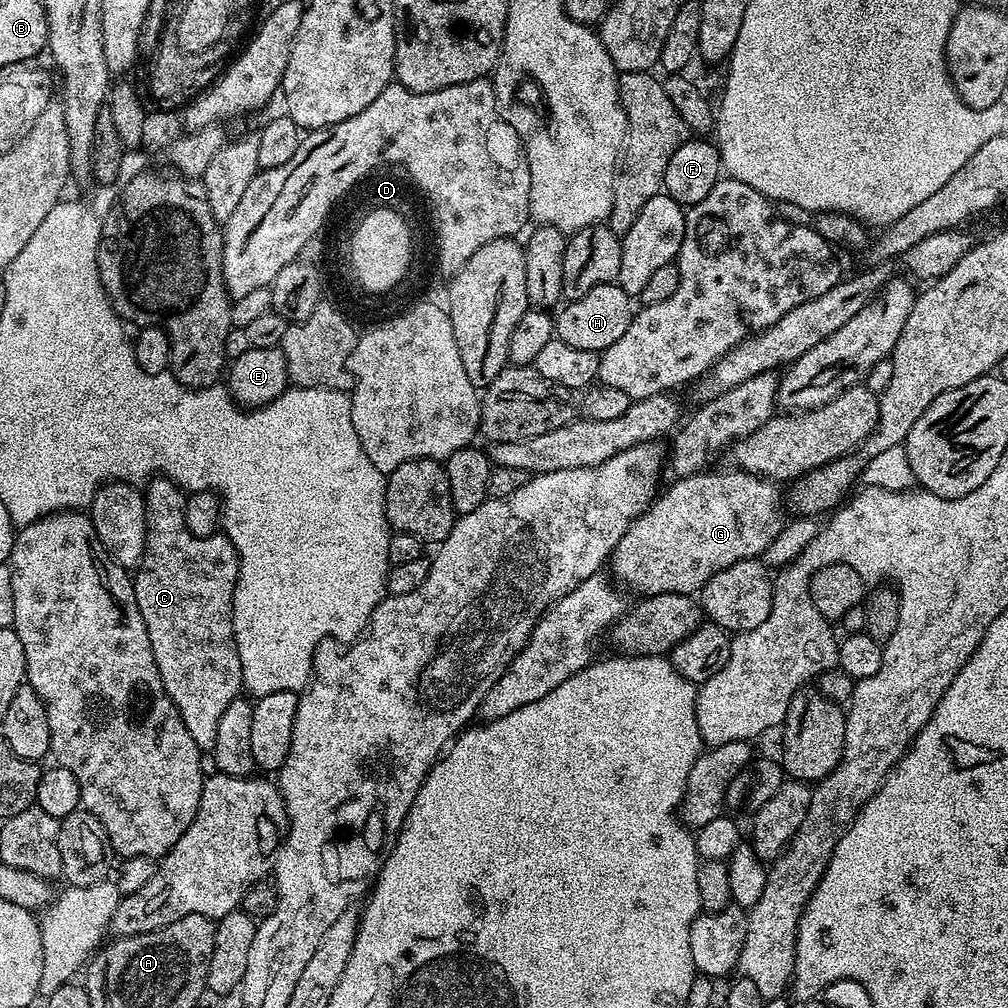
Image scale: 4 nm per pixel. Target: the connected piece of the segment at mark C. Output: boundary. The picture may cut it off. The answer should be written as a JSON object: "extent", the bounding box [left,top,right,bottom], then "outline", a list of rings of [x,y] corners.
{"extent":[134,478,244,750],"outline":[[[156,478],[147,488],[143,493],[147,516],[145,552],[134,572],[138,610],[142,610],[142,622],[146,622],[146,630],[150,634],[150,650],[154,650],[154,662],[158,666],[158,674],[162,674],[166,694],[170,694],[182,722],[186,722],[190,738],[194,738],[200,749],[210,750],[214,746],[214,738],[218,738],[222,713],[230,702],[238,699],[244,688],[242,662],[238,658],[232,625],[232,603],[240,559],[227,536],[195,536],[184,527],[186,496],[175,480]]]}

